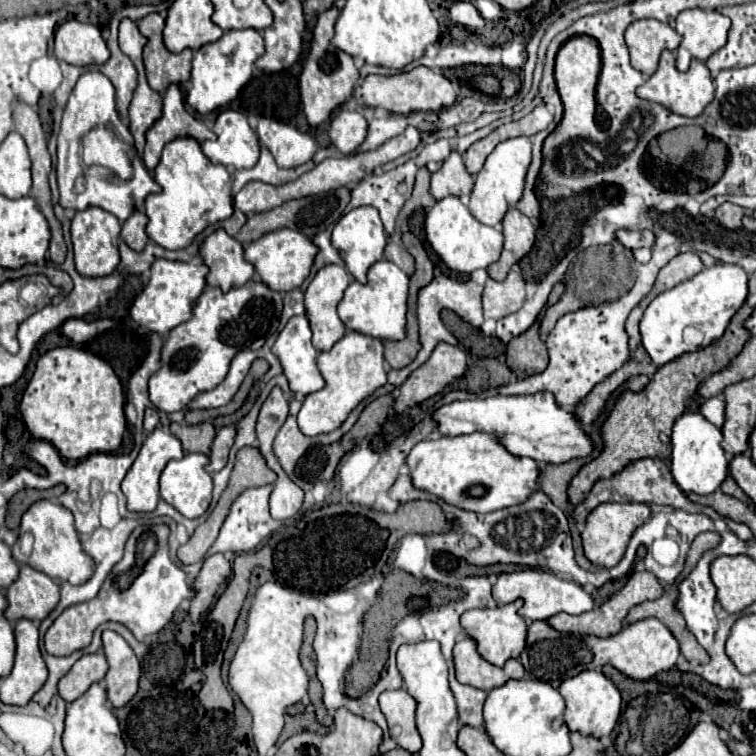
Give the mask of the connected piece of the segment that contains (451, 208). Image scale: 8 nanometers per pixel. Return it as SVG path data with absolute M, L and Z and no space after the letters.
M445 197L437 201L426 213L426 238L441 261L459 273L473 273L475 269L487 269L495 263L503 249L503 233L495 227L479 223L459 197Z

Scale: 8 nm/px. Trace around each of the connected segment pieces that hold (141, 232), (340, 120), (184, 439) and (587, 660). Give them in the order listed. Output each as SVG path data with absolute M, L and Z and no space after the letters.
M135 211L121 229L121 239L133 249L133 251L143 251L149 237L145 233L145 225L147 225L147 217L143 211Z
M341 109L335 113L329 127L329 137L341 153L345 155L353 153L365 141L365 135L367 135L367 121L359 111Z
M171 423L171 433L183 443L183 451L203 455L209 455L209 447L215 437L215 429L211 423L199 423L199 425Z
M641 619L621 629L617 635L603 639L591 635L559 633L549 627L547 621L533 621L527 629L527 649L523 651L521 659L531 677L557 689L565 679L575 677L587 669L601 669L603 665L611 665L635 681L647 681L659 671L669 671L675 667L679 653L677 639L659 619Z

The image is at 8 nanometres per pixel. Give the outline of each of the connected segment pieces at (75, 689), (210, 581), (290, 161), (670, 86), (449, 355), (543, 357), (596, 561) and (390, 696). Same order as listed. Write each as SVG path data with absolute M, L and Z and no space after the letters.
M103 651L83 655L67 675L59 681L59 695L71 703L77 697L81 697L93 683L99 683L107 673L107 659Z
M215 553L205 559L197 579L191 583L191 589L195 593L189 607L191 621L197 623L199 615L209 609L217 589L221 587L221 583L227 581L229 575L231 575L231 563L223 557L223 553Z
M261 117L257 125L259 141L271 151L277 165L283 169L303 165L311 161L317 151L317 143L311 135L297 131L293 125Z
M665 49L661 53L661 61L659 61L657 71L637 89L637 95L641 99L647 99L647 101L653 101L653 103L659 103L659 105L667 107L669 111L673 111L677 115L699 117L703 113L703 109L713 101L715 87L713 87L713 77L711 77L711 73L709 73L709 69L707 69L705 63L691 61L691 67L685 73L681 73L675 67L673 53Z
M439 343L431 357L407 377L395 397L395 411L401 413L437 393L441 393L453 379L459 379L467 367L467 351L463 347Z
M539 323L531 325L507 345L507 365L517 375L527 375L527 371L541 373L547 361L547 345L539 339Z
M613 501L613 503L603 503L599 507L595 507L587 521L585 521L585 529L581 531L581 541L583 541L583 551L585 551L585 557L593 563L593 565L599 565L599 567L615 567L625 549L627 549L627 543L633 535L633 531L643 525L651 515L651 509L645 505L645 503L627 503L627 501Z
M397 689L381 693L379 707L389 723L389 733L397 741L397 745L407 749L409 753L419 753L421 737L415 727L417 701L405 689Z

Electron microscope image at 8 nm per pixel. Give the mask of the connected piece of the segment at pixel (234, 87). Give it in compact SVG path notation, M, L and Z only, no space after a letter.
M257 29L225 31L219 41L203 45L193 57L191 89L187 91L187 103L197 113L211 113L215 109L223 109L249 83L249 79L253 75L253 63L263 53L265 53L263 37Z

